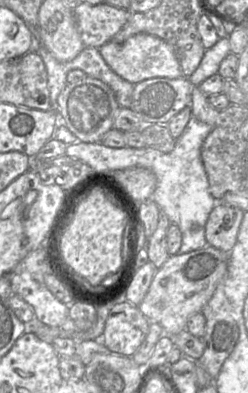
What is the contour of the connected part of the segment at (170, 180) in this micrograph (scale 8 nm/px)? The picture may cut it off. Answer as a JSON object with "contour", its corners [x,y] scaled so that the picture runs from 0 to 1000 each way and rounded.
{"contour":[[[774,300],[762,305],[730,346],[710,354],[706,374],[685,389],[653,389],[609,374],[581,377],[452,377],[403,361],[355,364],[315,359],[266,374],[262,394],[310,402],[355,417],[375,433],[472,435],[520,425],[605,430],[629,448],[629,476],[609,506],[637,522],[649,542],[669,547],[690,570],[730,588],[734,621],[718,646],[758,644],[835,623],[827,570],[847,539],[879,511],[855,501],[831,435],[810,402],[823,356],[859,323]]]}

